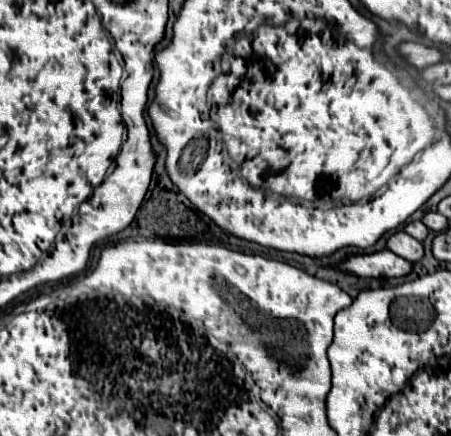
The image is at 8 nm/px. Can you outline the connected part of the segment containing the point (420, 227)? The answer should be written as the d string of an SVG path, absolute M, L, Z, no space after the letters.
M413 220L413 222L409 222L409 224L405 224L405 228L403 228L403 232L407 232L409 236L413 236L415 240L419 240L419 242L423 242L425 240L425 236L427 236L427 226L421 222L421 220Z

